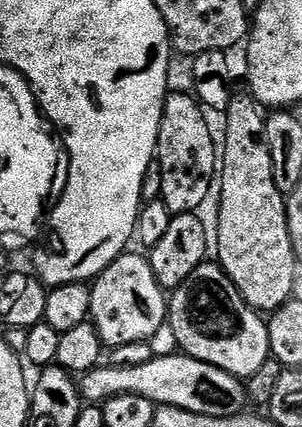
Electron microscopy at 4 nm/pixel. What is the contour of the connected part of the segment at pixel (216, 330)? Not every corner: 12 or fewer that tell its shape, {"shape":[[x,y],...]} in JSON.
{"shape":[[219,264],[171,290],[187,356],[252,378],[270,357],[265,318]]}

